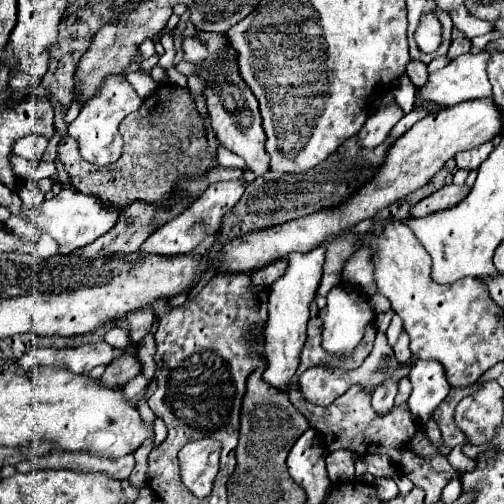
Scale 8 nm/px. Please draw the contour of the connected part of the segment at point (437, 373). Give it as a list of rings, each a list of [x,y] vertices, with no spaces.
[[[416,360],[408,378],[412,382],[412,394],[408,398],[410,414],[418,424],[424,424],[450,392],[450,384],[436,360]]]

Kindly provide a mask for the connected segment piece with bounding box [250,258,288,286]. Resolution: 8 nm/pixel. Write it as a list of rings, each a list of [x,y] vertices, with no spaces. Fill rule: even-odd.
[[[282,258],[282,260],[278,260],[278,262],[274,262],[274,264],[268,264],[268,266],[260,268],[260,270],[256,270],[256,272],[252,272],[250,278],[252,278],[252,282],[258,284],[258,286],[270,286],[270,284],[274,284],[276,278],[284,276],[286,268],[288,268],[288,264],[286,264],[286,260]]]

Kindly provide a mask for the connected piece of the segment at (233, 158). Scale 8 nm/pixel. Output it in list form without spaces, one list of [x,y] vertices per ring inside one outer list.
[[[218,141],[218,164],[224,168],[246,169],[246,163],[238,155],[226,150]]]

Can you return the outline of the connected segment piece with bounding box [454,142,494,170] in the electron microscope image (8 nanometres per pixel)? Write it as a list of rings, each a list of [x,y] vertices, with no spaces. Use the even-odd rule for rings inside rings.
[[[486,142],[482,146],[476,146],[472,150],[466,150],[466,152],[460,152],[454,160],[456,160],[456,166],[458,168],[464,168],[464,170],[476,170],[488,156],[490,152],[494,150],[492,142]]]

